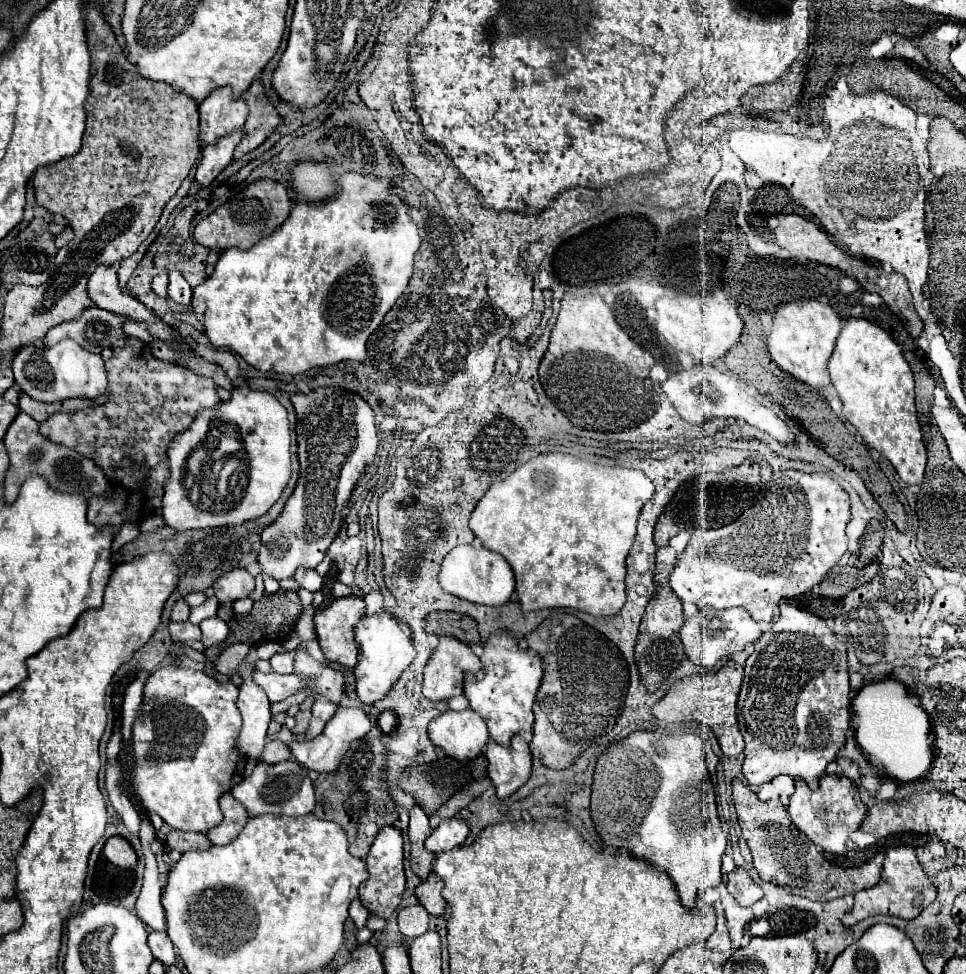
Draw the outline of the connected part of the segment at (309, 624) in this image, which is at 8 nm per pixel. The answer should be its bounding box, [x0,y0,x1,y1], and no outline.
[296,604,316,640]

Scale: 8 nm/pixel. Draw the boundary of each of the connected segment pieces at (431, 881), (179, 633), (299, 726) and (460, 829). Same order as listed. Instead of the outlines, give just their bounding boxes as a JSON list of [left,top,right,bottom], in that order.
[[416,872,446,916],[170,622,202,640],[294,710,311,734],[424,818,468,854]]

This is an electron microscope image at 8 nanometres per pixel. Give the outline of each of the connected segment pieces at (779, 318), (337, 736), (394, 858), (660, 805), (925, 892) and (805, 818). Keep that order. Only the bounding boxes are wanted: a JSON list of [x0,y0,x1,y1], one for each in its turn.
[[768,300,840,388],[290,706,370,772],[360,826,406,918],[590,732,726,910],[842,846,936,926],[788,774,866,854]]

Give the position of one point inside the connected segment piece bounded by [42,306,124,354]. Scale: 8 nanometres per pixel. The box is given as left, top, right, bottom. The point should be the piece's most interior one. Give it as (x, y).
(97, 329)

